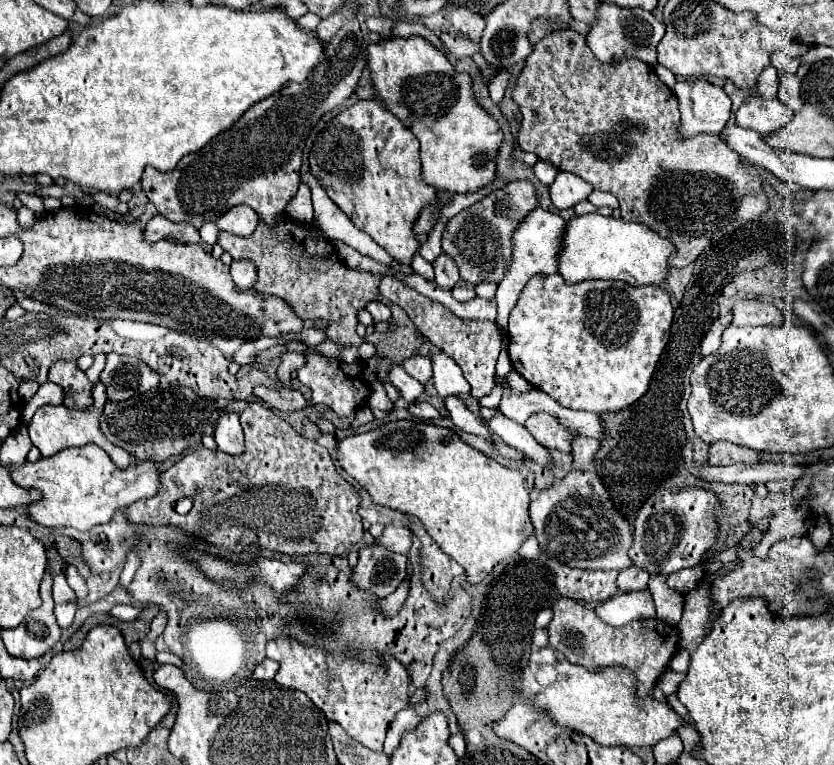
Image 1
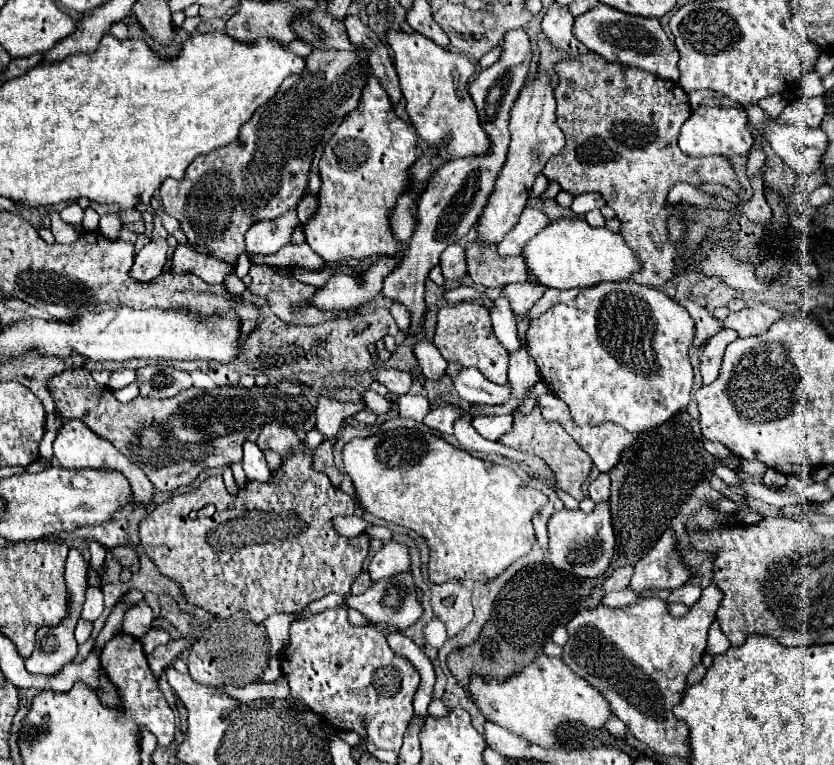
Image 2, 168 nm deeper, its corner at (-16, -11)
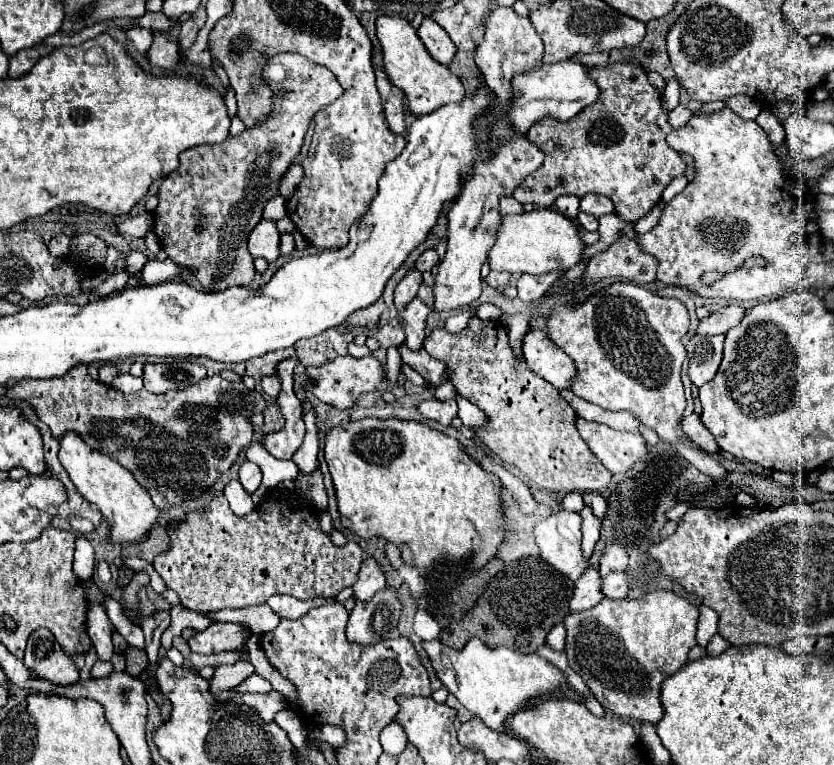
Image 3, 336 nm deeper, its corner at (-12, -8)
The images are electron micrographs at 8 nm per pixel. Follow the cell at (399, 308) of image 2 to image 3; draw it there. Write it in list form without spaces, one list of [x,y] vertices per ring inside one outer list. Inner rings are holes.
[[[416,268],[410,270],[410,272],[398,282],[396,292],[394,292],[394,304],[396,304],[398,310],[404,310],[404,306],[406,306],[412,298],[416,298],[416,292],[418,292],[420,284],[422,284],[422,272],[418,272]]]

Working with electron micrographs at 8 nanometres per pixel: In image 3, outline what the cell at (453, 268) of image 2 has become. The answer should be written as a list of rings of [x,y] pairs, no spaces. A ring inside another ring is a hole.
[[[432,248],[432,250],[426,250],[426,252],[422,252],[422,256],[416,260],[416,268],[418,268],[420,272],[426,272],[426,270],[434,268],[438,262],[440,262],[440,258],[438,258],[436,250]]]

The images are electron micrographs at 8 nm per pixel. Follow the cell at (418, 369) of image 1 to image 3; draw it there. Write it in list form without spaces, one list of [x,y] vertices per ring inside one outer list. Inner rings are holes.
[[[414,298],[412,302],[408,302],[408,306],[402,312],[398,312],[398,318],[402,320],[402,328],[406,332],[404,344],[408,344],[412,350],[422,348],[422,342],[426,338],[424,328],[426,328],[428,314],[430,314],[430,308],[420,298]]]

